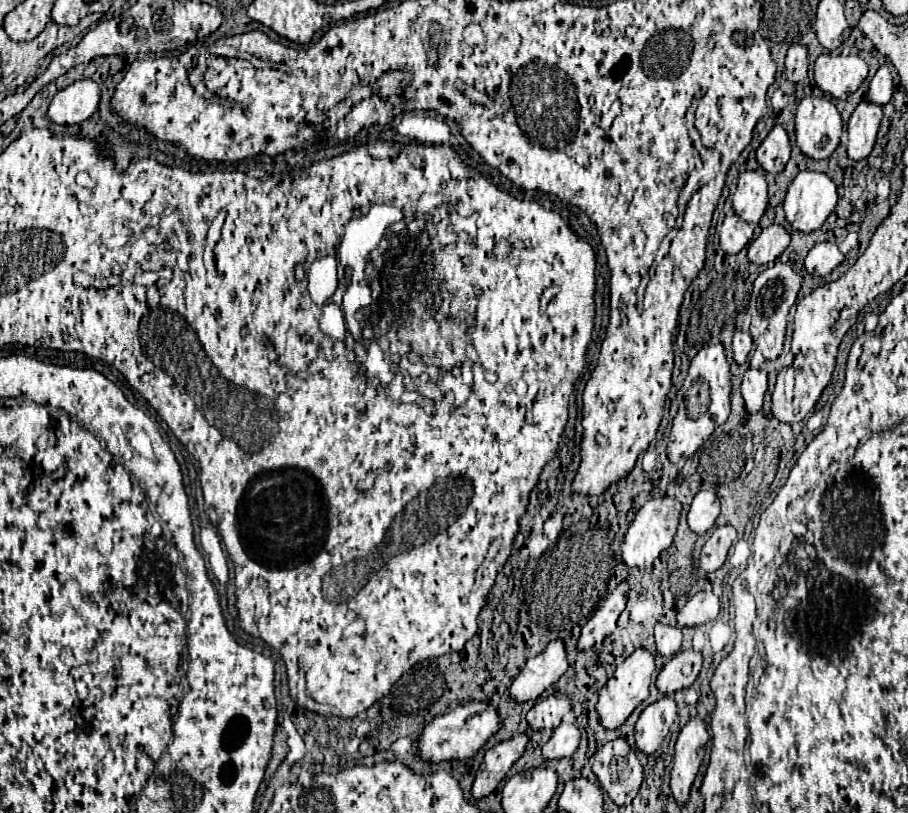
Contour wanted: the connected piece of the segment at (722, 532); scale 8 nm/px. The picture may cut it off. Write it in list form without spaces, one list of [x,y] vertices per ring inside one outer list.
[[[717,526],[711,534],[711,538],[705,542],[699,554],[699,566],[705,572],[715,572],[723,566],[727,552],[735,540],[735,528],[733,526]]]

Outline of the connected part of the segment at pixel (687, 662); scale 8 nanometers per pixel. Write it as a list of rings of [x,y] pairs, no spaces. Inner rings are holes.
[[[693,648],[675,654],[657,674],[655,682],[657,690],[665,696],[671,696],[677,690],[689,688],[701,670],[701,662],[703,662],[701,652],[695,652]]]

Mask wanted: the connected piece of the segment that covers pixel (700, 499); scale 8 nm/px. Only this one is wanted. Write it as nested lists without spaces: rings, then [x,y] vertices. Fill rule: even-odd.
[[[711,490],[697,492],[693,502],[691,502],[689,514],[687,514],[687,524],[689,524],[691,532],[705,534],[715,524],[717,516],[719,516],[719,498],[717,498],[717,494],[711,492]]]

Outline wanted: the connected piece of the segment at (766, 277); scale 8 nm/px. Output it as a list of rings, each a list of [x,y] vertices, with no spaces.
[[[773,262],[771,266],[767,266],[757,280],[753,282],[753,290],[751,290],[751,300],[749,300],[749,314],[751,314],[751,338],[757,350],[763,352],[763,356],[767,360],[775,360],[781,350],[783,350],[783,338],[785,338],[785,328],[787,328],[787,314],[789,308],[795,304],[797,292],[801,288],[801,276],[783,262]]]

